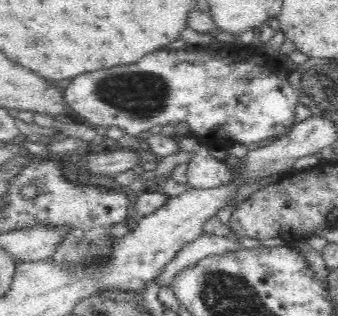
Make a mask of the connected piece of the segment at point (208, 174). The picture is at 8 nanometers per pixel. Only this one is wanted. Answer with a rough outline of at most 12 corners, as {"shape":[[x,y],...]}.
{"shape":[[178,140],[192,154],[185,173],[189,188],[229,181],[232,170],[209,145]]}

